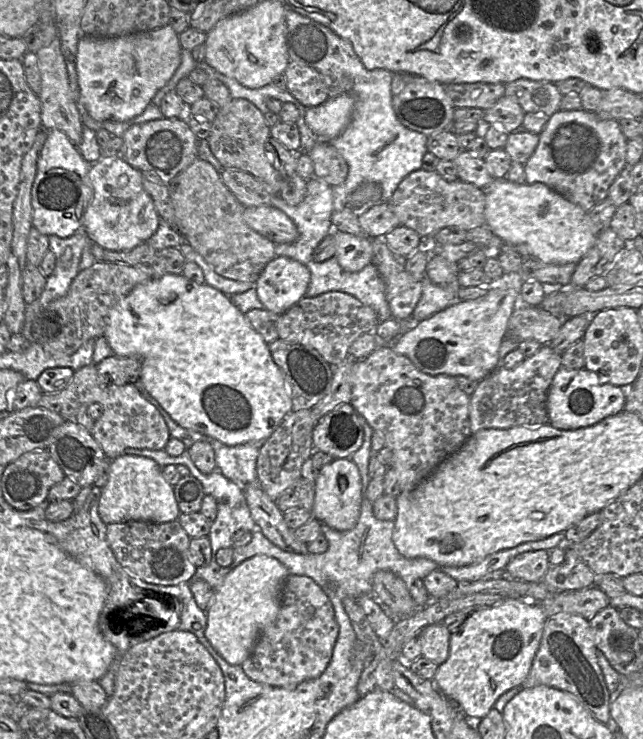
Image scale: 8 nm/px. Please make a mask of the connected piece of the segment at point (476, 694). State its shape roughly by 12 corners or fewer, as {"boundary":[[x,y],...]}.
{"boundary":[[508,599],[468,616],[433,683],[471,721],[522,685],[547,616]]}

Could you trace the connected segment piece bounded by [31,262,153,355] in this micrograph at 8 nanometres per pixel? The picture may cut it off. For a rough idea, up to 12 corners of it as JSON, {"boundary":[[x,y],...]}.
{"boundary":[[95,262],[36,314],[34,341],[72,355],[103,337],[150,264]]}

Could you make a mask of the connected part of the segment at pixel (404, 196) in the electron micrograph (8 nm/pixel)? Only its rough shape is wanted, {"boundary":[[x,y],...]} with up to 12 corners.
{"boundary":[[435,170],[406,176],[388,201],[424,242],[486,225],[486,196]]}

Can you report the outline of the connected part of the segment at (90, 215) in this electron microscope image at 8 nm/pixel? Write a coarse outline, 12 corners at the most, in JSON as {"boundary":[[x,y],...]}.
{"boundary":[[91,163],[82,230],[110,251],[148,241],[161,218],[141,171]]}

